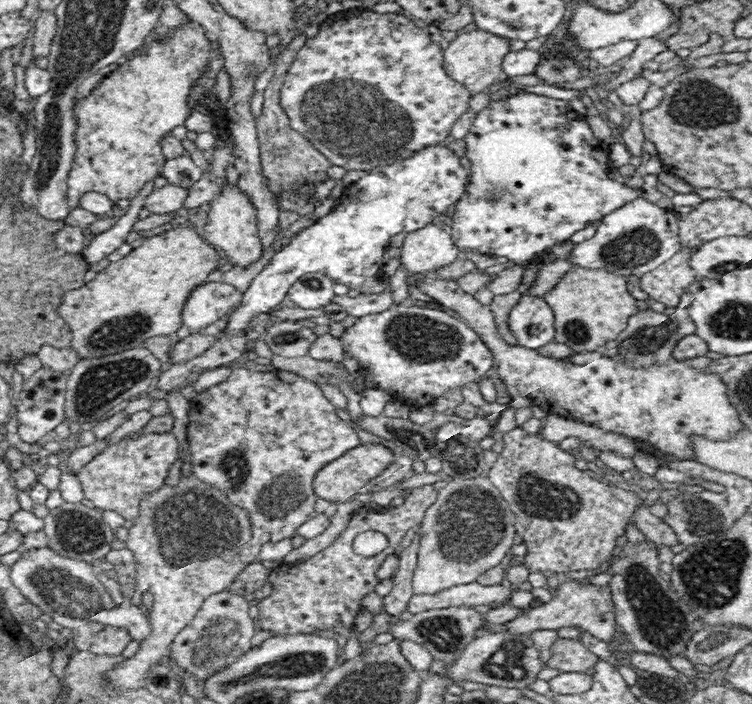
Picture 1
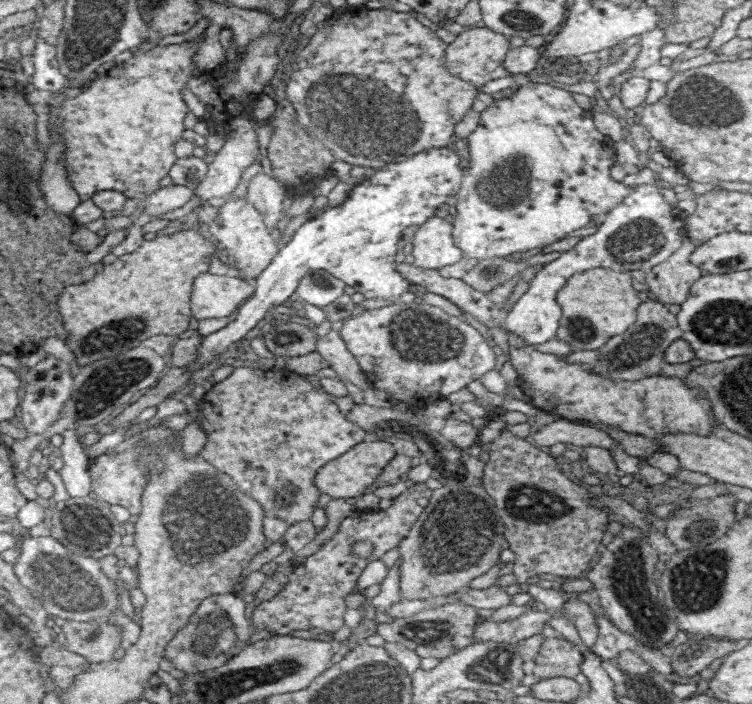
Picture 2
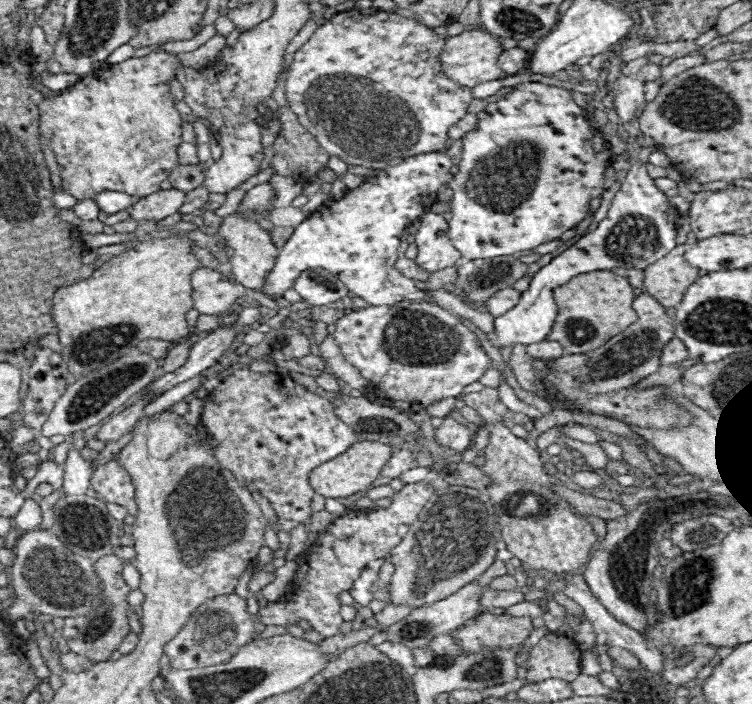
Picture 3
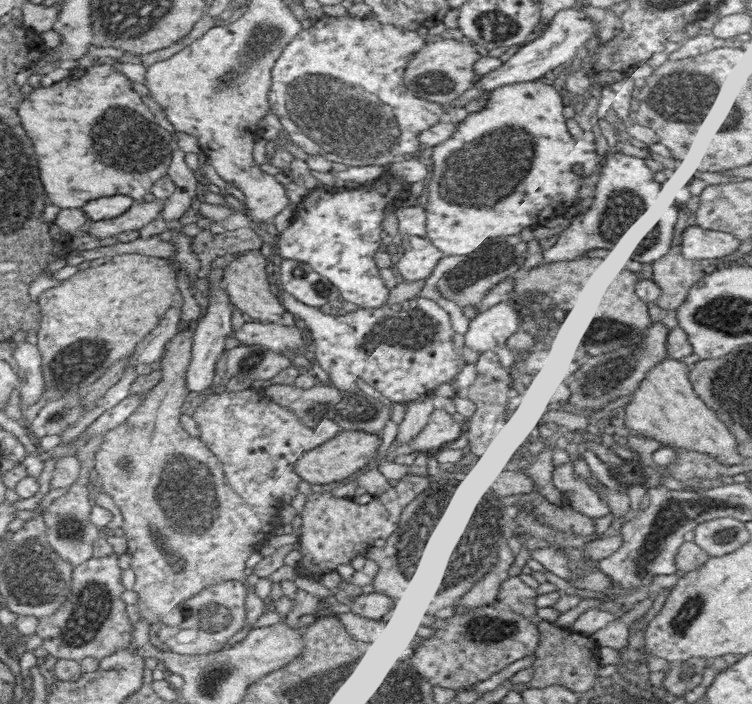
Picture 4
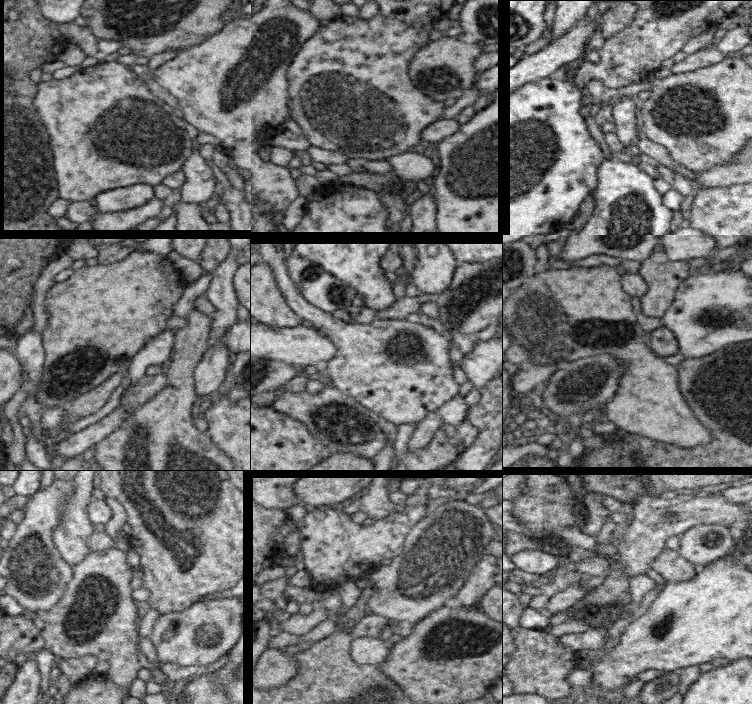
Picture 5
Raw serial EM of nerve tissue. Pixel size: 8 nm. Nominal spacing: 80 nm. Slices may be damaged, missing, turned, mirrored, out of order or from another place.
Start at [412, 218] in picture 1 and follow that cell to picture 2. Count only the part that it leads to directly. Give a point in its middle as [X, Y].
[356, 241]

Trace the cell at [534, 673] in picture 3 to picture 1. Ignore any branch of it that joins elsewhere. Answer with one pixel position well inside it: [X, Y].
[567, 656]

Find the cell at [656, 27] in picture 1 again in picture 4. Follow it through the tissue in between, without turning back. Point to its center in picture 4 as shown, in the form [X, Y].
[569, 31]

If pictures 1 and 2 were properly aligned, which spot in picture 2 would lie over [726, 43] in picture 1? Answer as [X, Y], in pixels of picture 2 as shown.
[734, 39]

